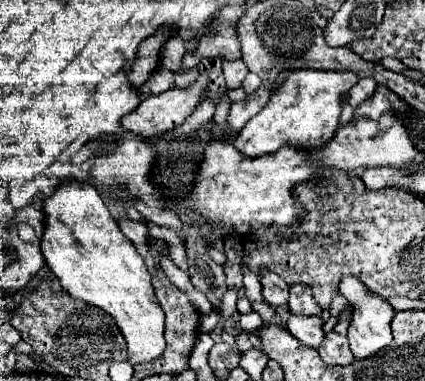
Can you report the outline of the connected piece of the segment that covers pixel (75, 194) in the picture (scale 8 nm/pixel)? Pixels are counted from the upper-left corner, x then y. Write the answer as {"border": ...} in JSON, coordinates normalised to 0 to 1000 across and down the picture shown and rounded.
{"border":[[[151,472],[132,504],[104,525],[104,614],[99,614],[99,672],[118,709],[141,735],[141,751],[174,782],[202,787],[207,798],[221,798],[268,829],[278,845],[278,861],[287,866],[296,898],[301,898],[301,934],[306,955],[329,950],[362,950],[386,924],[386,819],[362,777],[358,745],[353,745],[353,714],[339,693],[339,677],[320,661],[315,640],[282,609],[273,577],[259,567],[254,546],[245,541],[240,520],[231,514],[226,493],[212,483],[193,483],[184,472]]]}

